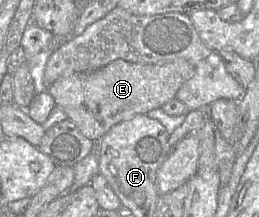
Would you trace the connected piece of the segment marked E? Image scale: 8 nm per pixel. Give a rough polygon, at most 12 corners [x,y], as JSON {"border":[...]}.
{"border":[[183,58],[118,59],[63,76],[47,91],[79,131],[173,100],[193,75]]}

